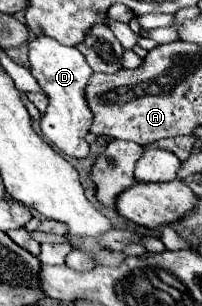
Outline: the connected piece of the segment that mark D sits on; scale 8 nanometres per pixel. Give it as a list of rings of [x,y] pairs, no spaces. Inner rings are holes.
[[[37,36],[33,42],[29,42],[29,64],[31,64],[31,74],[37,78],[39,86],[49,94],[49,106],[47,106],[45,116],[41,118],[41,132],[63,154],[73,156],[73,158],[85,158],[89,154],[89,144],[85,142],[85,134],[89,132],[89,126],[93,122],[93,114],[85,102],[85,86],[87,86],[89,76],[93,74],[91,66],[85,62],[85,56],[77,48],[63,46],[49,36]]]

